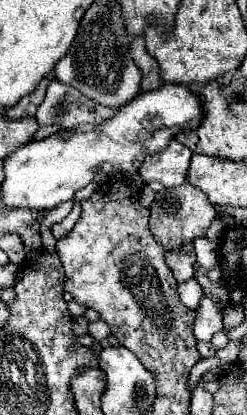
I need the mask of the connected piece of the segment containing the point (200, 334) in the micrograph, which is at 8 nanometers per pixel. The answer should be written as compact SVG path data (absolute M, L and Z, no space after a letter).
M203 294L195 312L197 314L195 314L195 324L193 324L193 334L197 340L209 342L211 336L223 328L221 310L215 306L209 294Z

